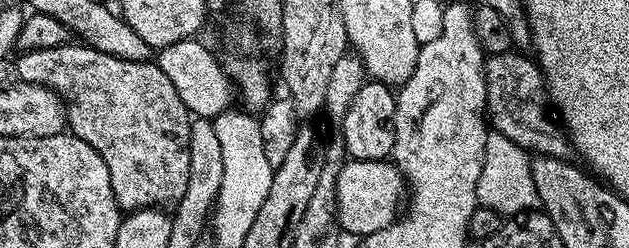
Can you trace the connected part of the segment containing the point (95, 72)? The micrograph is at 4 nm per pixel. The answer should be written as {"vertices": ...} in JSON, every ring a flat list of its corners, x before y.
{"vertices":[[84,43,47,47,43,51,21,53,16,58,17,73,27,83,36,83,55,91,65,103,68,132,83,139,107,163,111,191,117,208,122,211,173,207,187,191,191,171,189,126,191,114,176,94,175,86,152,60,128,61,107,55]]}

